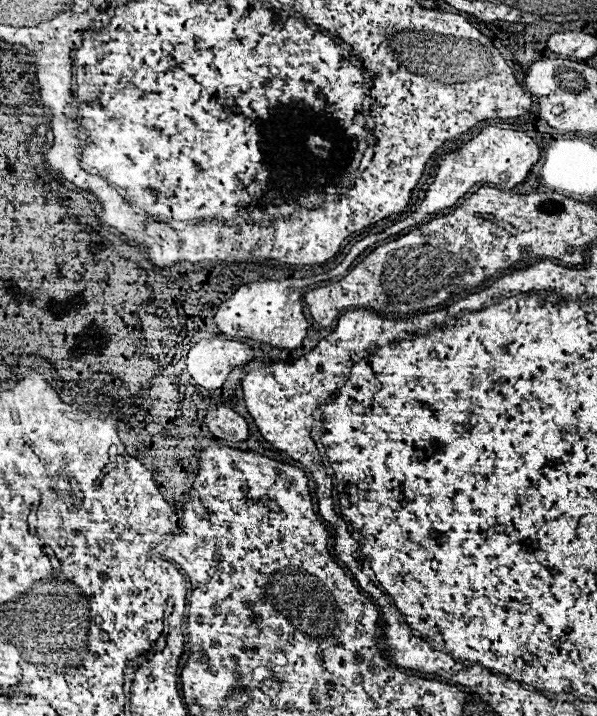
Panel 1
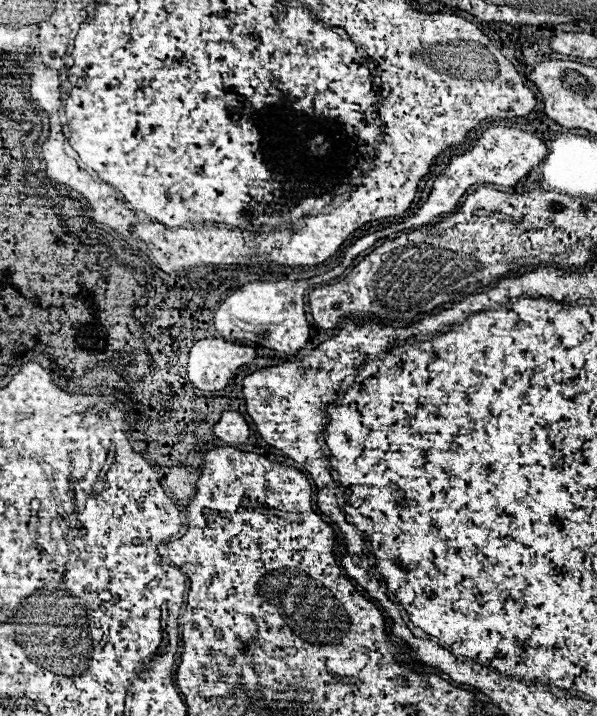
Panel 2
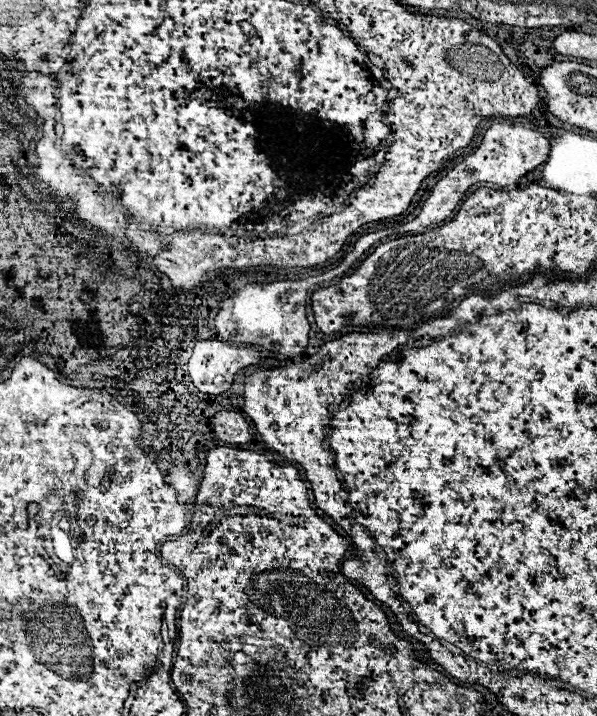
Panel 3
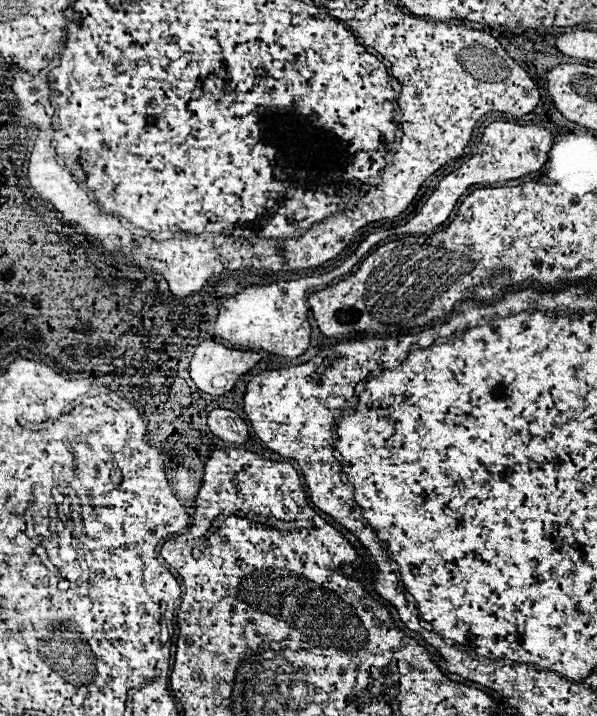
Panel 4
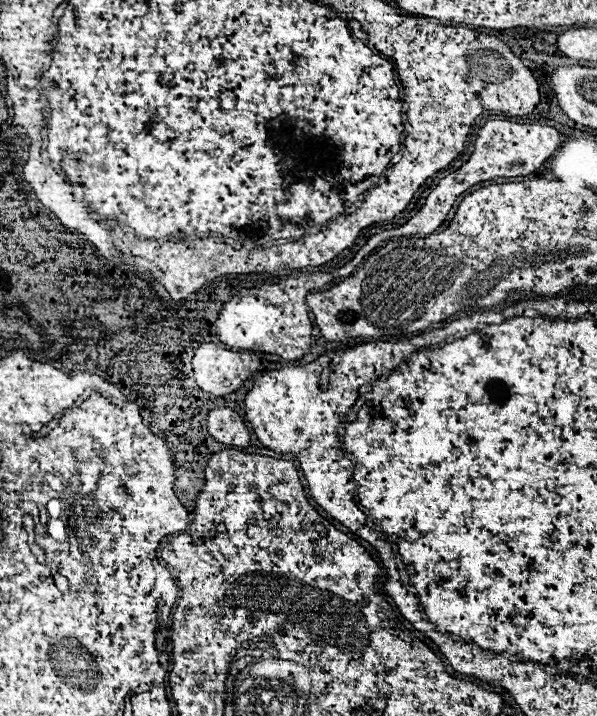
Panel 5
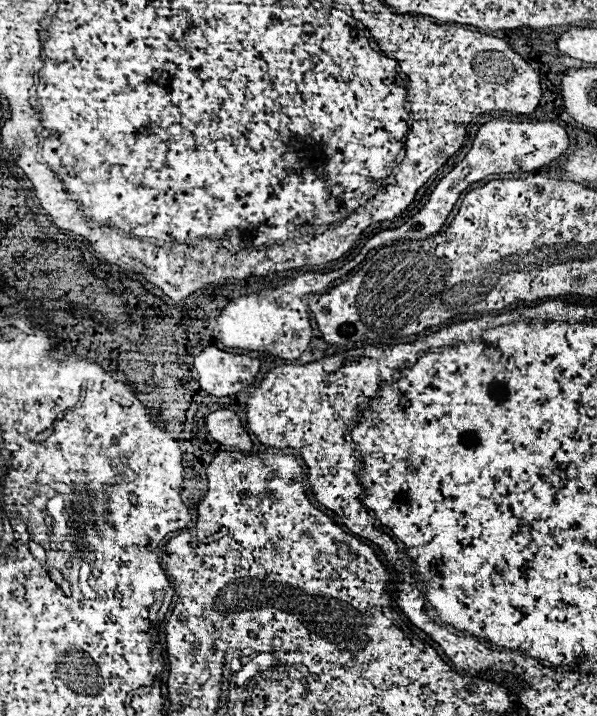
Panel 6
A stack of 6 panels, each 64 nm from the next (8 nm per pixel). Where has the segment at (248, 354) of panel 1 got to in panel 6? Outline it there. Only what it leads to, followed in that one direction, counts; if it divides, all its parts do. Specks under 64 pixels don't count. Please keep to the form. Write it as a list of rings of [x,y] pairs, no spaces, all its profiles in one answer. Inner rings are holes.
[[[206,346],[194,358],[198,382],[212,396],[232,396],[254,382],[260,370],[260,360],[244,354],[224,352],[216,346]]]

